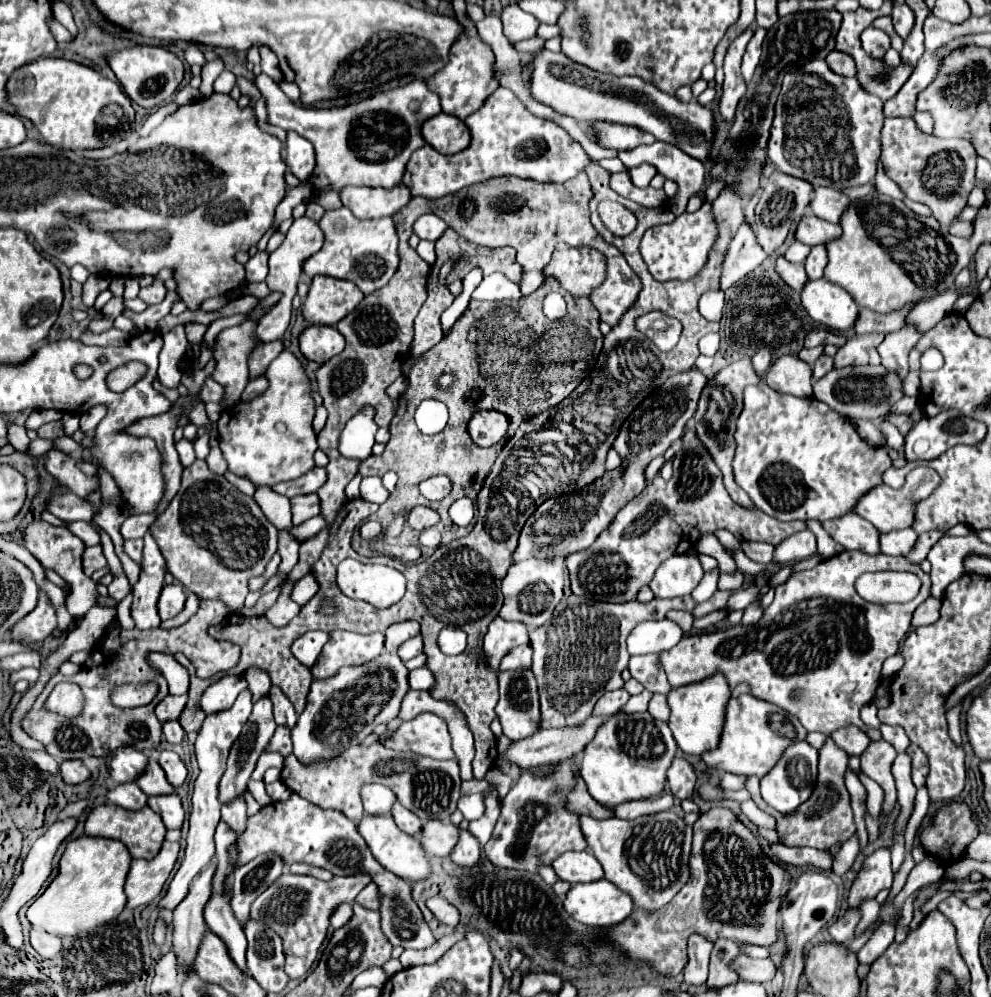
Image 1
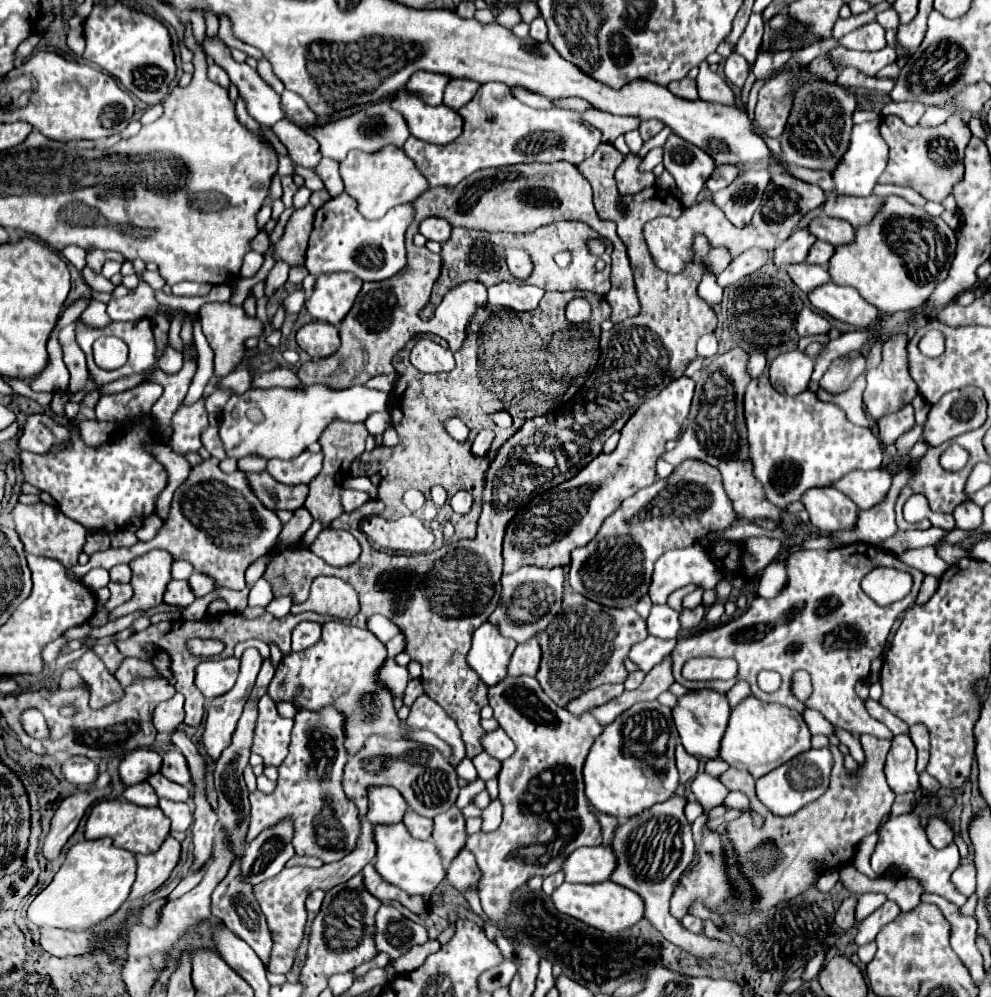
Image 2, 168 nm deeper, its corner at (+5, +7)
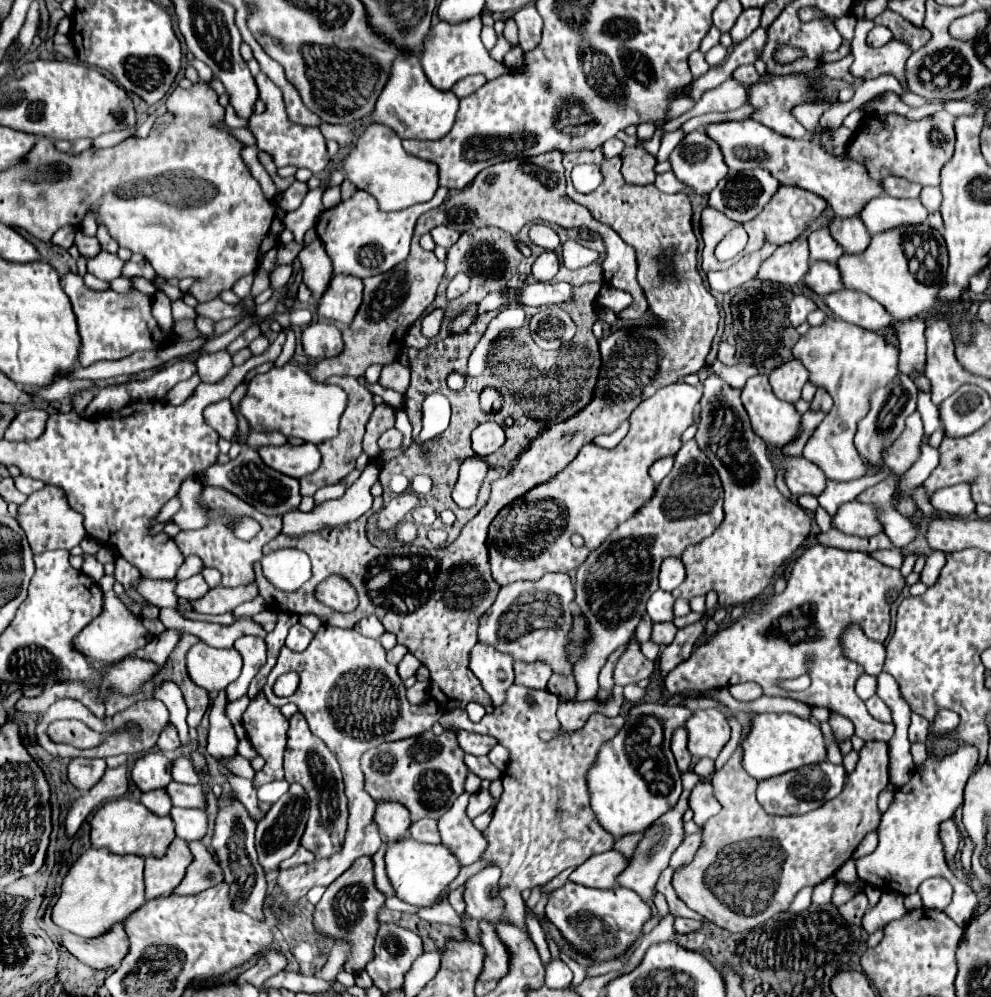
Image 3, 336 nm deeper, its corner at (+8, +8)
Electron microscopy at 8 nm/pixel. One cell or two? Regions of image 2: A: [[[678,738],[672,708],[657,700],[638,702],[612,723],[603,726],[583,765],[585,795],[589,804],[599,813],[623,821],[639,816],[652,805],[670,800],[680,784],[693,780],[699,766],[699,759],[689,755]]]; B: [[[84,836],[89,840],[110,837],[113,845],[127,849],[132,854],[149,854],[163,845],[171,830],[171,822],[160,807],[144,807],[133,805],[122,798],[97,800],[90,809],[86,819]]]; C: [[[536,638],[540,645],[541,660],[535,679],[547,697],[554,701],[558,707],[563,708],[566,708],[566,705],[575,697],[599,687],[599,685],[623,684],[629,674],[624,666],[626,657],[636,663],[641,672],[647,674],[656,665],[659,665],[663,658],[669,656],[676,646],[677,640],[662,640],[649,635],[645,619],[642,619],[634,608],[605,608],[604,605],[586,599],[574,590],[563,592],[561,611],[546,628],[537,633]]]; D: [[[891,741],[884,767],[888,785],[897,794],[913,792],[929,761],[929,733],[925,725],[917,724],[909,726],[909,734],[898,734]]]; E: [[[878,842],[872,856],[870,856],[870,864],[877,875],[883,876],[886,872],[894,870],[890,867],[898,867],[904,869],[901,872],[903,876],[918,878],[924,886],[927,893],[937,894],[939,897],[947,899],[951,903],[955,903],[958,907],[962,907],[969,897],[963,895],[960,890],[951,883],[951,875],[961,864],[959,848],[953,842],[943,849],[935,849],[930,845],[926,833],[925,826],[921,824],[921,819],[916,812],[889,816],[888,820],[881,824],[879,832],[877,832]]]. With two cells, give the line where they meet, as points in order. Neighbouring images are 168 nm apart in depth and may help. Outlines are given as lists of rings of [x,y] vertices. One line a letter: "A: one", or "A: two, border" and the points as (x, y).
A: two, border (678, 742), (674, 747), (674, 761), (679, 784)
B: one
C: two, border (649, 635), (644, 640), (639, 640), (635, 643), (629, 649), (628, 656)
D: two, border (909, 734), (909, 738), (916, 750), (914, 768), (919, 773)
E: one

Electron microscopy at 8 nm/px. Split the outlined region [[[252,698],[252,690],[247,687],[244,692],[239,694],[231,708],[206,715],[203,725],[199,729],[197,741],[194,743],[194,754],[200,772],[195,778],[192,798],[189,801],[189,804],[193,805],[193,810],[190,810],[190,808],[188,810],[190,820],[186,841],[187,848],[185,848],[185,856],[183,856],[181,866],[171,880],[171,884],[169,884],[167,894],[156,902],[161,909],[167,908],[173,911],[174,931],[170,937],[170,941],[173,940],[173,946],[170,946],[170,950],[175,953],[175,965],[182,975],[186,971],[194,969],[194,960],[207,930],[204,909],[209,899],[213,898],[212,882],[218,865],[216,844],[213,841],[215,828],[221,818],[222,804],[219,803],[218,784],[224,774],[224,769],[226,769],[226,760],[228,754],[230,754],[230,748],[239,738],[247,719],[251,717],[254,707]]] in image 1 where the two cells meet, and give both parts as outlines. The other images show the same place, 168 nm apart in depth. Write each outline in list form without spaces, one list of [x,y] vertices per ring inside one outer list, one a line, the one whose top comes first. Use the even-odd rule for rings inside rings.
[[[247,687],[244,689],[244,692],[239,694],[231,708],[206,715],[203,725],[199,729],[197,741],[194,743],[194,754],[196,755],[200,772],[195,778],[192,798],[189,801],[189,804],[193,805],[193,810],[190,810],[190,808],[188,810],[190,820],[186,841],[187,848],[185,848],[185,856],[183,856],[181,866],[177,870],[177,874],[174,875],[173,880],[171,880],[171,884],[169,884],[167,894],[156,902],[161,909],[174,910],[175,907],[178,907],[178,904],[186,898],[194,878],[209,865],[212,856],[216,855],[216,844],[213,841],[213,837],[217,823],[220,822],[220,809],[222,806],[219,803],[218,784],[224,774],[224,769],[226,769],[226,760],[228,754],[230,754],[230,748],[239,738],[244,724],[247,723],[247,719],[251,717],[254,707],[252,698],[252,690],[250,690],[250,687]]]
[[[213,855],[209,865],[194,878],[186,894],[186,898],[178,904],[178,907],[172,910],[174,931],[170,937],[170,941],[173,940],[173,946],[170,946],[170,950],[175,953],[175,965],[177,965],[177,969],[182,975],[185,974],[186,971],[192,971],[194,969],[194,960],[207,930],[204,919],[204,909],[209,899],[213,898],[212,882],[215,871],[217,871],[217,865],[216,855]]]

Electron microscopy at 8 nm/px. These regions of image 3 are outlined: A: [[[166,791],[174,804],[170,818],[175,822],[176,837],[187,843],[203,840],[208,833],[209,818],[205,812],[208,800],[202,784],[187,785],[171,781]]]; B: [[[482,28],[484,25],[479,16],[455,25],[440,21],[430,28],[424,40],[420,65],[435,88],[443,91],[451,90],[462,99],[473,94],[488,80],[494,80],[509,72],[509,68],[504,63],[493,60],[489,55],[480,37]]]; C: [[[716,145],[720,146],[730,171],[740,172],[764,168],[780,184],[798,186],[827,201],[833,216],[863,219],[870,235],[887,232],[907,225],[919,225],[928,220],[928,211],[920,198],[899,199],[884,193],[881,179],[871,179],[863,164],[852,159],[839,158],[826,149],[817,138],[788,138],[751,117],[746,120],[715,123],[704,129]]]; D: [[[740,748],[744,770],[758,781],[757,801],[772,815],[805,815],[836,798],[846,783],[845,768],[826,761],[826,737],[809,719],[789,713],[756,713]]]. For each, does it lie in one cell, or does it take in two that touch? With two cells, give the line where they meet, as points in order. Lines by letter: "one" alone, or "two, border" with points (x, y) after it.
A: two, border (174, 807), (194, 807), (204, 810)
B: two, border (487, 80), (482, 74), (474, 73), (459, 79), (451, 89)
C: two, border (884, 194), (873, 197), (861, 209), (860, 216)
D: two, border (825, 761), (799, 767), (795, 770), (758, 781)

